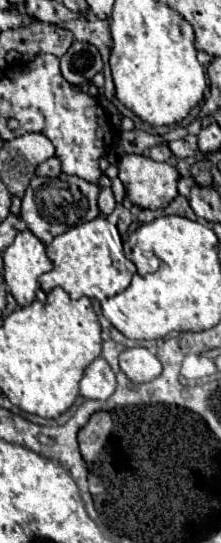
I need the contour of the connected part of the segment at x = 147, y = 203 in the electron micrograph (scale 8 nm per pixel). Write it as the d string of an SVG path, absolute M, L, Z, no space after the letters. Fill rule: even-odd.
M125 154L125 156L119 158L117 168L119 168L119 180L125 186L127 198L133 204L137 204L139 208L149 208L149 210L165 208L177 196L177 180L179 180L179 174L167 162L155 162L155 160L145 158L145 156Z

